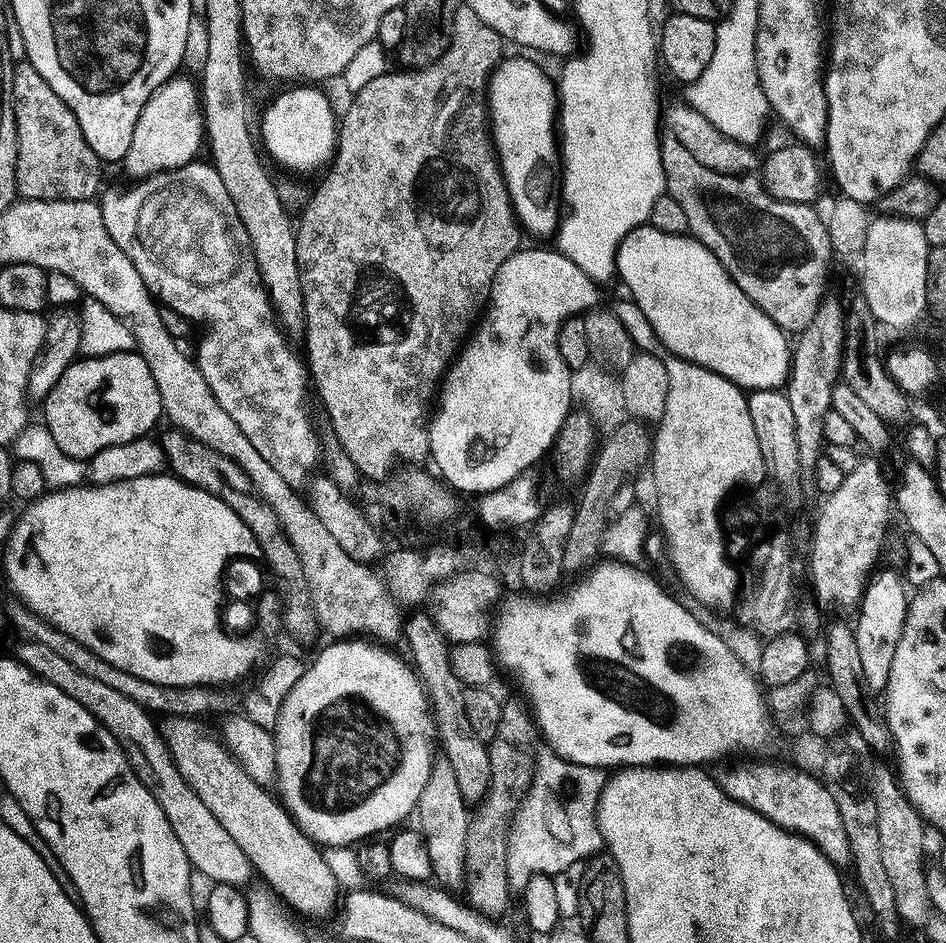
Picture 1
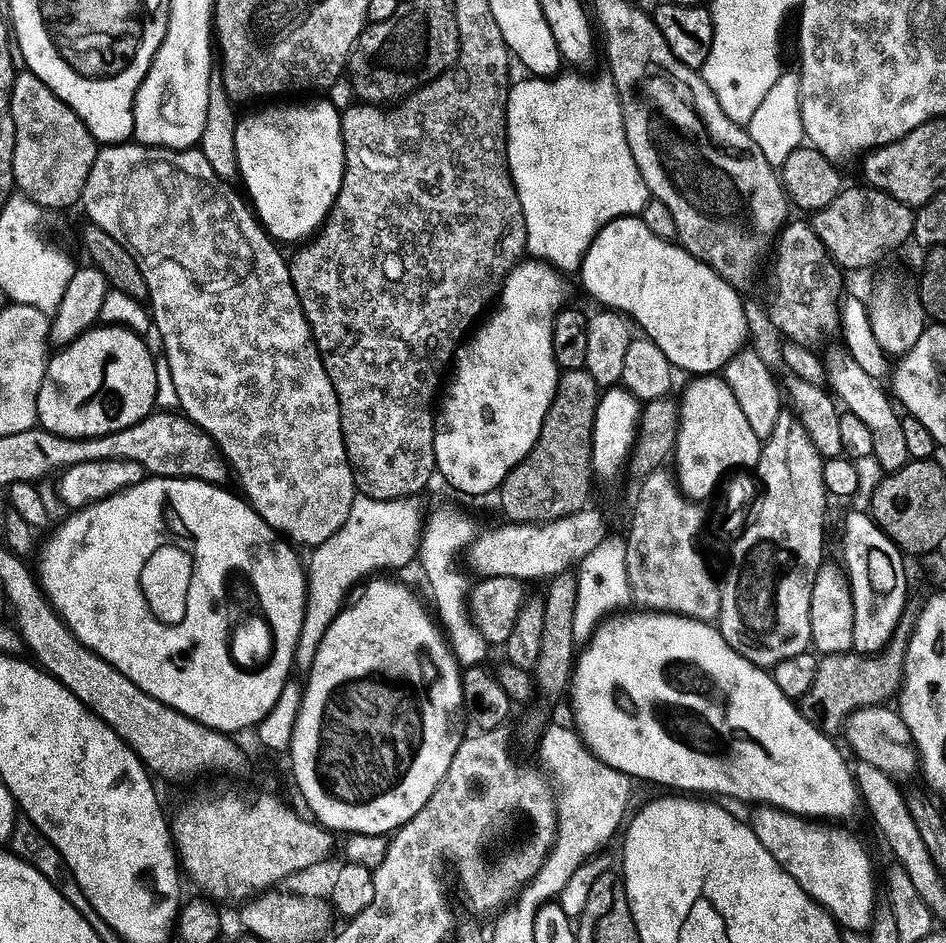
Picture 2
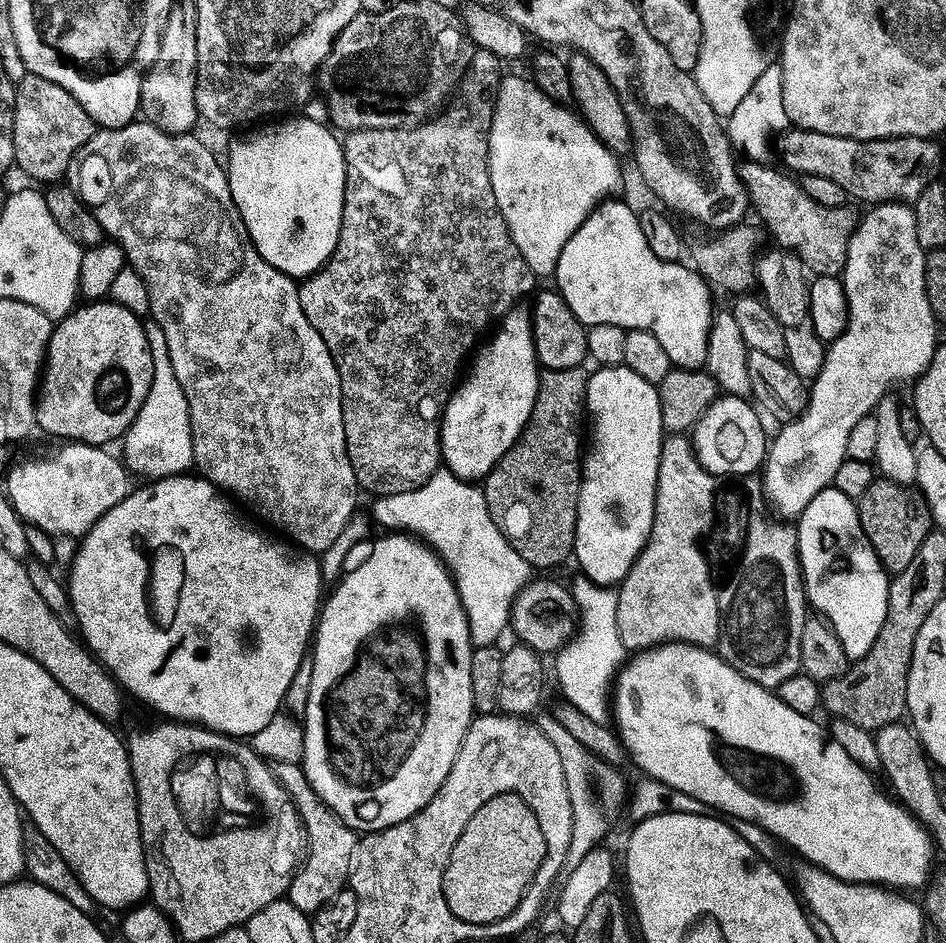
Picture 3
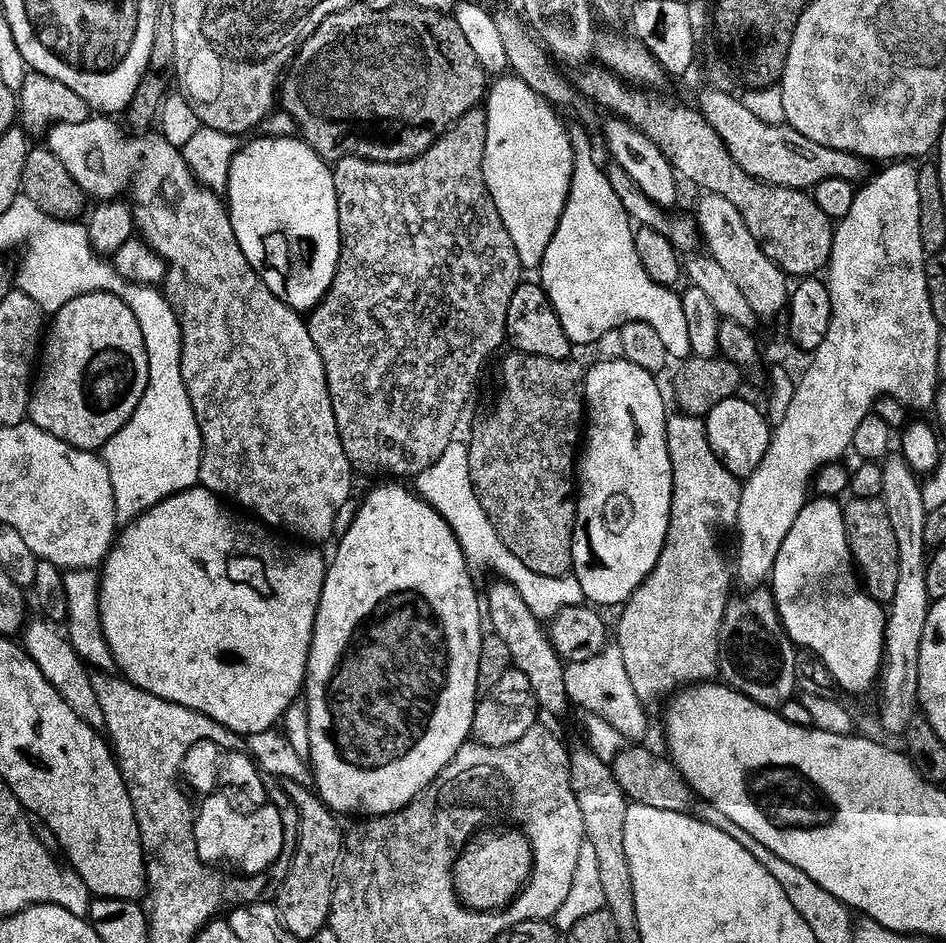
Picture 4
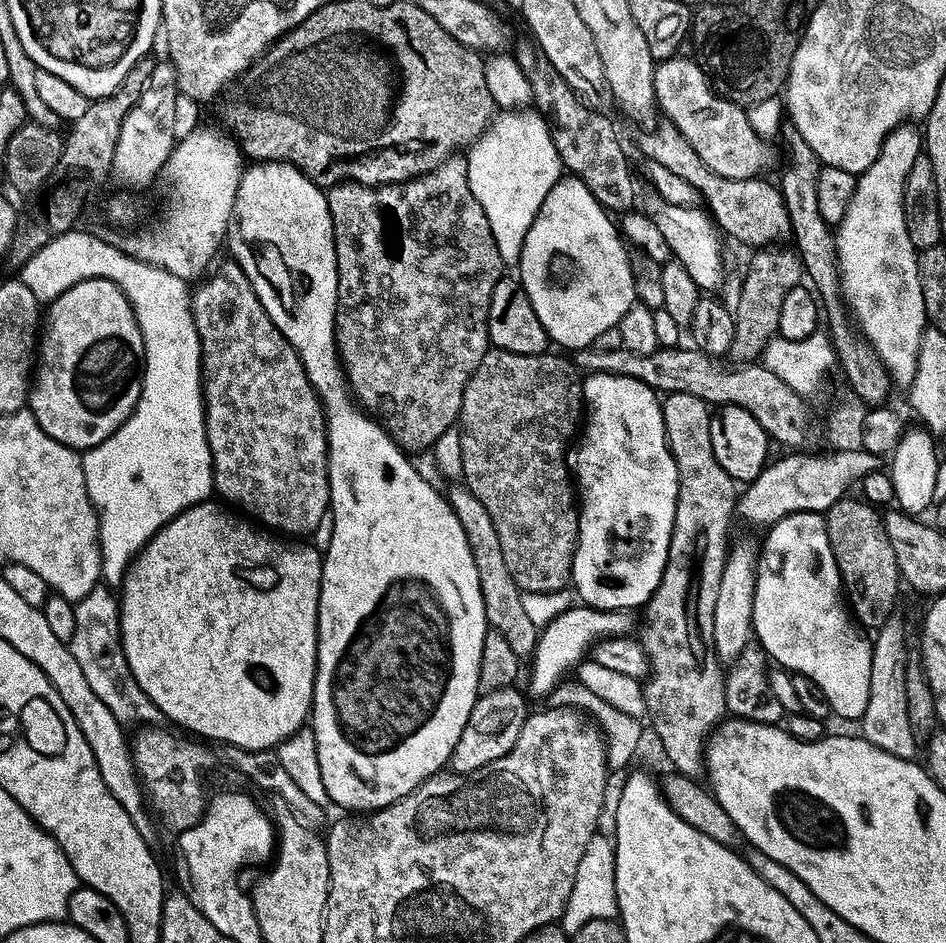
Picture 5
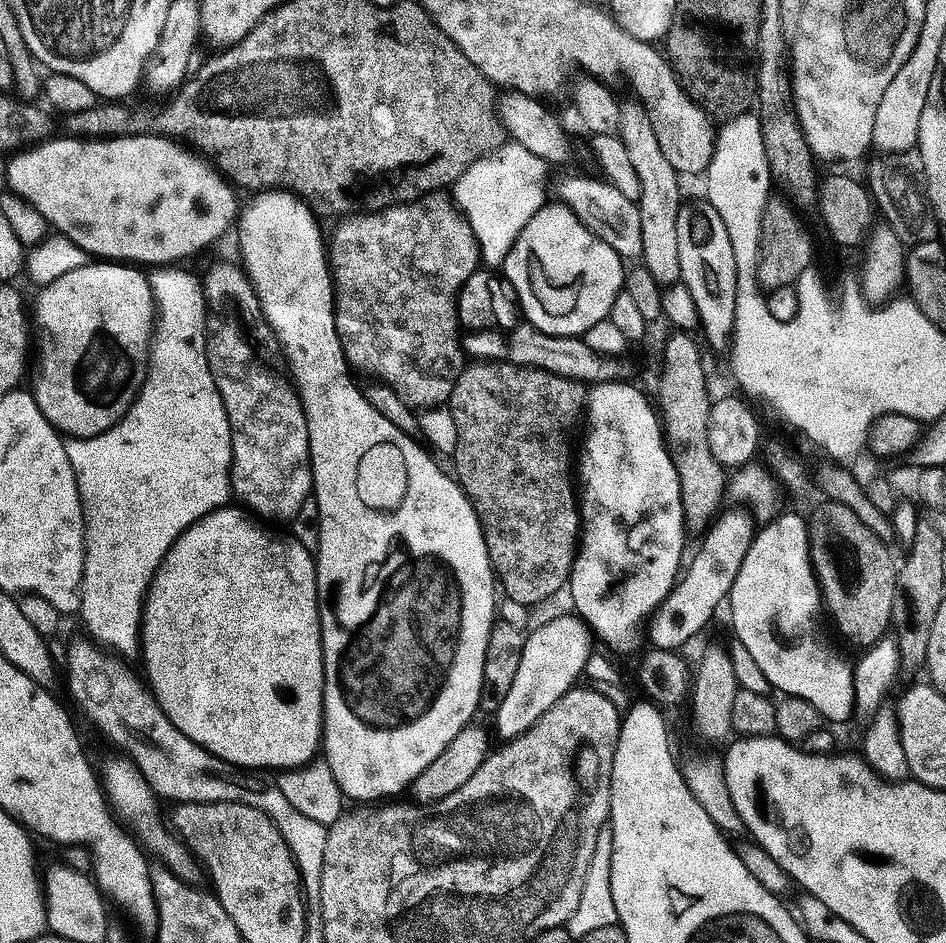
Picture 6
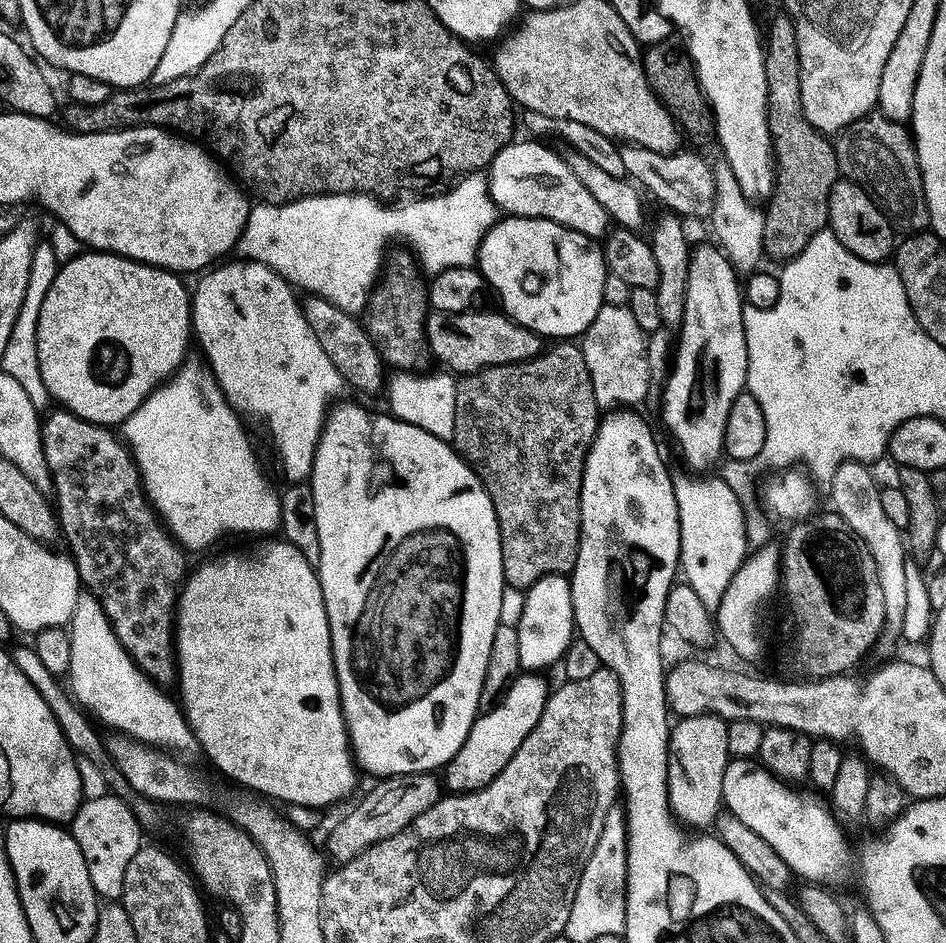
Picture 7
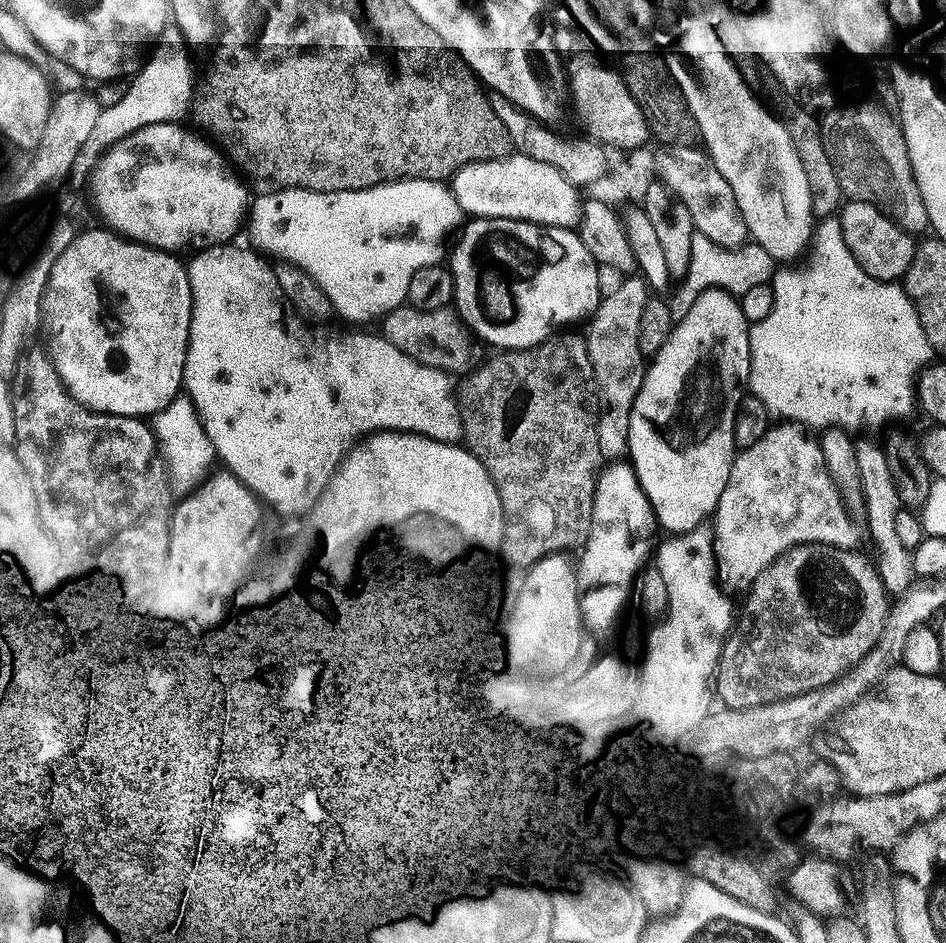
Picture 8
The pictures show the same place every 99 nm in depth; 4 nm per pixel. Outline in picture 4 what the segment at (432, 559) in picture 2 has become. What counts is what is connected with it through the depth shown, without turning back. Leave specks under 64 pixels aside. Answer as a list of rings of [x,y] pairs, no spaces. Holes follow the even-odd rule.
[[[454,442],[446,446],[446,454],[442,454],[442,458],[438,458],[438,462],[430,466],[430,470],[415,477],[414,491],[448,523],[450,530],[458,538],[460,549],[464,551],[469,565],[476,570],[489,568],[493,577],[512,584],[514,590],[522,596],[522,602],[526,602],[526,606],[530,606],[530,610],[542,622],[551,621],[562,610],[584,604],[582,582],[578,582],[575,574],[546,578],[542,574],[534,574],[534,570],[526,570],[526,566],[522,566],[522,562],[518,562],[518,558],[510,554],[502,538],[498,538],[498,530],[494,530],[490,518],[486,518],[482,502],[478,502],[478,494],[470,478],[468,444],[460,443]]]

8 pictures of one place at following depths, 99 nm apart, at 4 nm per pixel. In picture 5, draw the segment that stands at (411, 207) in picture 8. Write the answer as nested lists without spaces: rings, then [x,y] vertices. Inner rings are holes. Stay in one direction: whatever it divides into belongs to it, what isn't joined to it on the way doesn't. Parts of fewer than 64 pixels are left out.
[[[504,110],[466,156],[470,186],[490,218],[505,265],[519,265],[524,244],[544,203],[562,179],[562,165],[547,119],[536,110]]]

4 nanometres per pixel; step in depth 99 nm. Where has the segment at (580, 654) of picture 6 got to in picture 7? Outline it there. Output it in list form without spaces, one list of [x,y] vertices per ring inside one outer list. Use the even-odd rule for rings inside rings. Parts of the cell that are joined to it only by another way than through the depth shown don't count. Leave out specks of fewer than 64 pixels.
[[[521,674],[513,680],[508,691],[504,693],[503,700],[490,712],[476,717],[474,726],[455,758],[448,763],[442,776],[442,784],[449,793],[463,794],[477,792],[490,786],[506,766],[522,750],[522,742],[530,738],[530,734],[542,722],[544,707],[548,705],[550,687],[540,674]]]

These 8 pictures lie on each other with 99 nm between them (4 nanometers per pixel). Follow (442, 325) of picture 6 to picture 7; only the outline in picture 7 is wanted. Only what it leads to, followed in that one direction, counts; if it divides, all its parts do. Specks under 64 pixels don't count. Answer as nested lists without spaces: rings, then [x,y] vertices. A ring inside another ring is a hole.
[[[392,272],[383,277],[382,283],[371,295],[366,309],[366,327],[376,348],[389,369],[420,374],[427,364],[433,363],[428,350],[428,318],[430,315],[430,292],[418,277],[403,276]]]

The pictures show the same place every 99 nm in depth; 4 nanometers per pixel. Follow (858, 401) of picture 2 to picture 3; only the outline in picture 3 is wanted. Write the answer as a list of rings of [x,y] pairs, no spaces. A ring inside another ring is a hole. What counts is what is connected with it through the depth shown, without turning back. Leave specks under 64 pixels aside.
[[[781,248],[773,249],[765,255],[763,253],[757,261],[757,283],[763,301],[785,329],[787,361],[790,367],[805,382],[812,382],[824,368],[827,347],[813,328],[808,271],[795,253]]]

